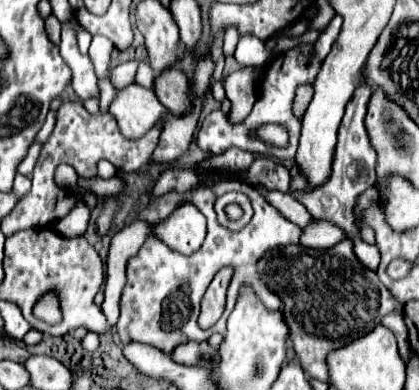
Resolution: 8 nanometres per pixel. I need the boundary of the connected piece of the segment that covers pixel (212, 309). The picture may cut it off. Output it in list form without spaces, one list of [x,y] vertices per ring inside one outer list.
[[[223,267],[215,275],[215,279],[211,281],[211,285],[209,285],[209,289],[207,289],[207,293],[204,294],[203,301],[201,301],[201,315],[199,315],[199,327],[201,329],[209,329],[222,316],[231,277],[233,277],[233,269]]]

